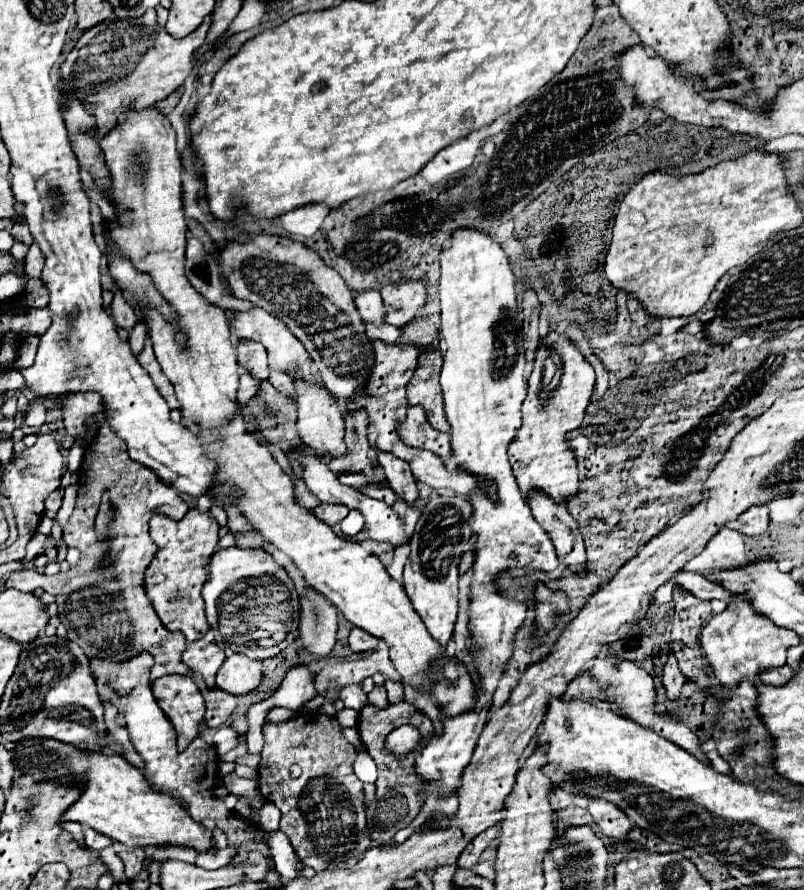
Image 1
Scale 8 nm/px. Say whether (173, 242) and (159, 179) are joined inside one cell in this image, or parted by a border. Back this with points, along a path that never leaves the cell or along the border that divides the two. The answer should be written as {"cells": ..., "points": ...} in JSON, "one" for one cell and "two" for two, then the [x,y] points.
{"cells":"one","points":[[167,237]]}

